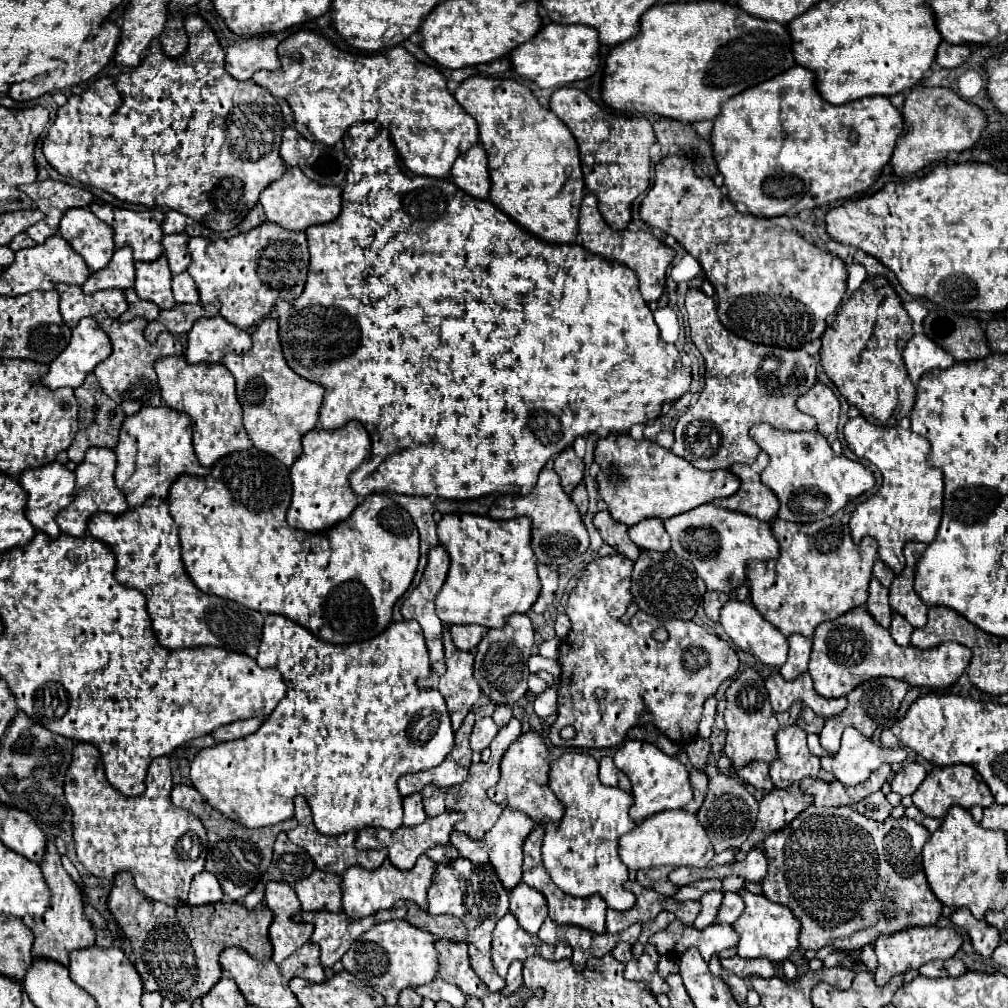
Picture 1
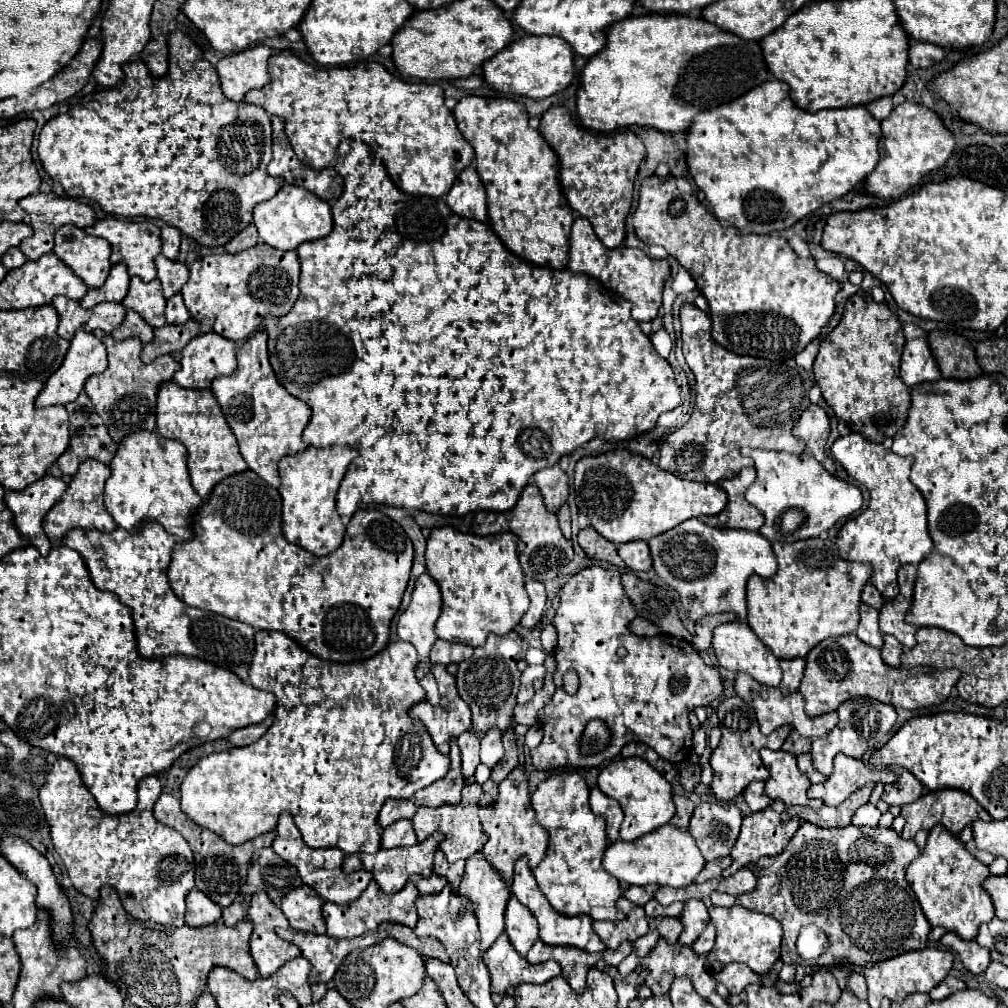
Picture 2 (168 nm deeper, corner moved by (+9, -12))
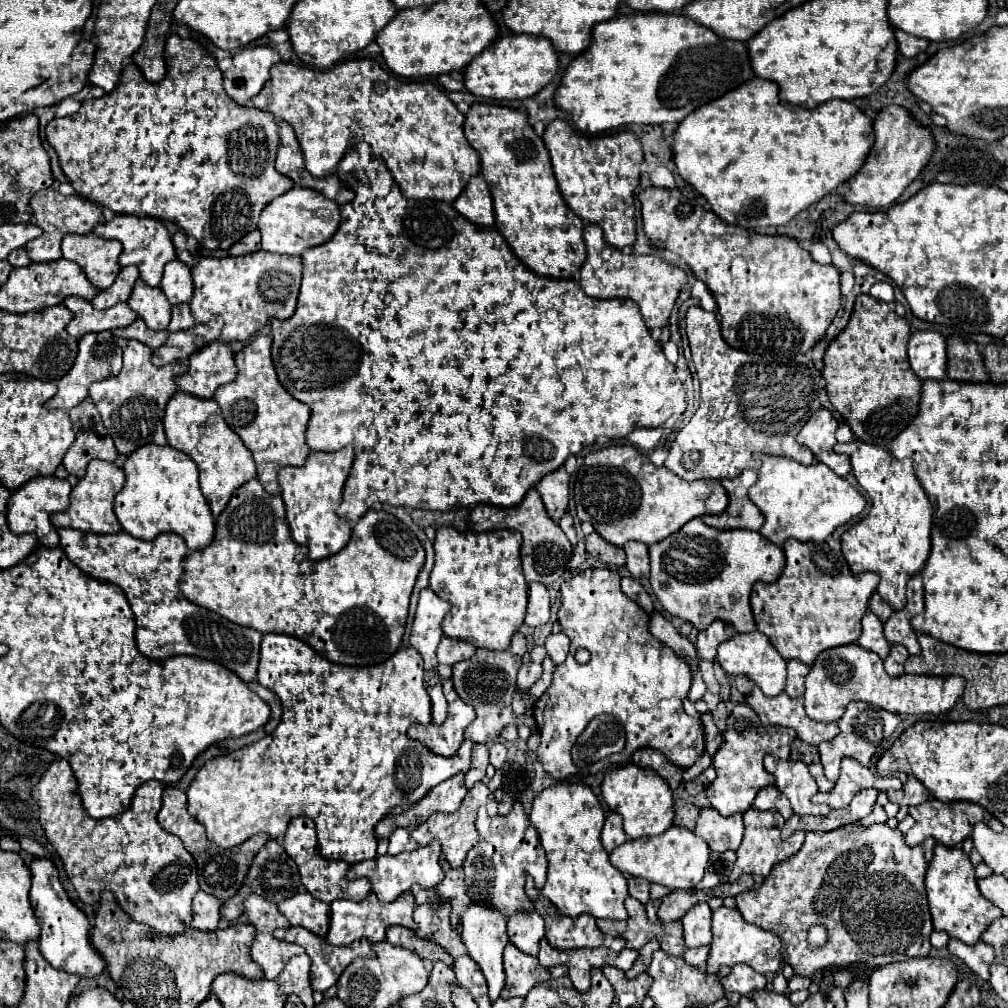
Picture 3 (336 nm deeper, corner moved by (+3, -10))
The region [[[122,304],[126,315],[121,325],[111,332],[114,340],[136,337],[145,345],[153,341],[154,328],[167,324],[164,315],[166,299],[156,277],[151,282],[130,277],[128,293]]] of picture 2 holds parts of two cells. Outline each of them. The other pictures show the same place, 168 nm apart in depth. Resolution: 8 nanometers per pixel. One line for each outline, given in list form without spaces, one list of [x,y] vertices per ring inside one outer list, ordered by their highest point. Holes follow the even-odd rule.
[[[130,277],[128,293],[122,304],[125,309],[137,312],[153,329],[167,324],[164,315],[166,299],[161,282],[156,277],[151,282],[144,282],[139,277]]]
[[[126,309],[126,315],[121,325],[111,332],[114,340],[126,340],[130,337],[140,339],[142,344],[153,341],[154,329],[134,310]]]

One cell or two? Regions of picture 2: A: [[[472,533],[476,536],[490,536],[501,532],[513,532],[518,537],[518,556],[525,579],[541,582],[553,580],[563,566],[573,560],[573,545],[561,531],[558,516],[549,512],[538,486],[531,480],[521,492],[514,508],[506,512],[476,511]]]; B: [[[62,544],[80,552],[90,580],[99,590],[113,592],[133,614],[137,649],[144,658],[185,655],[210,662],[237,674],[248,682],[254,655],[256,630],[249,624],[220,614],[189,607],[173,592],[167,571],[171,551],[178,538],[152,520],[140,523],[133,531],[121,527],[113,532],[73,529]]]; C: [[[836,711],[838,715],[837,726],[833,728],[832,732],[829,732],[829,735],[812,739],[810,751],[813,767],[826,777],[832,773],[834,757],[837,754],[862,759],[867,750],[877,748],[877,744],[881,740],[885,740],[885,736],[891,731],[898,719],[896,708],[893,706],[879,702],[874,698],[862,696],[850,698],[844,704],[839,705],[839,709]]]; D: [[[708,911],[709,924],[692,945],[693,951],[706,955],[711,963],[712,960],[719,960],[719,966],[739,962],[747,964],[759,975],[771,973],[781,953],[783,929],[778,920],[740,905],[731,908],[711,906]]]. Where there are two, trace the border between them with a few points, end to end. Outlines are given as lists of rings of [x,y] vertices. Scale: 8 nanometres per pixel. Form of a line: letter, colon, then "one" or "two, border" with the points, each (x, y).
A: one
B: one
C: one
D: two, border (709, 921), (715, 928), (715, 938), (714, 944), (707, 956)

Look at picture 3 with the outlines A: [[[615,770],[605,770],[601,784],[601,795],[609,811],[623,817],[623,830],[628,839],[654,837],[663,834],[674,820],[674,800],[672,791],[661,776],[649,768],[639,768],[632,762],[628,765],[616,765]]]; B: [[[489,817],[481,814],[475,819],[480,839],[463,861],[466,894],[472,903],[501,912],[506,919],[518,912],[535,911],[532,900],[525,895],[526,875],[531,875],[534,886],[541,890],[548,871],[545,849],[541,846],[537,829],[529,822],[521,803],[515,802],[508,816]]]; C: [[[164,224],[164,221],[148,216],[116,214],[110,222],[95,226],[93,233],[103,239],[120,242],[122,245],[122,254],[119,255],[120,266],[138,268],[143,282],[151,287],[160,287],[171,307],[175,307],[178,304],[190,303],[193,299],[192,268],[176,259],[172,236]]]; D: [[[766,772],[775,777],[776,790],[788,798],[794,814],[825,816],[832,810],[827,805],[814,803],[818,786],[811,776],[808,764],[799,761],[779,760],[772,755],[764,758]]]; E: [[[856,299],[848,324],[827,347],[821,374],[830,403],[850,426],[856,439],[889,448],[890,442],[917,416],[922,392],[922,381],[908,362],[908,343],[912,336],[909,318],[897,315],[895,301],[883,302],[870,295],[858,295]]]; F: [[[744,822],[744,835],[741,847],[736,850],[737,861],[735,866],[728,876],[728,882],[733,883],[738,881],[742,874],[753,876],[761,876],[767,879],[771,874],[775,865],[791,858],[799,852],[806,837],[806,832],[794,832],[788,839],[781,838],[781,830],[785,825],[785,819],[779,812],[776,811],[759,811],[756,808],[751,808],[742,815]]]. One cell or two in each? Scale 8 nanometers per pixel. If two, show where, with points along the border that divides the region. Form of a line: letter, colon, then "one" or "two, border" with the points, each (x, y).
A: one
B: one
C: two, border (175, 259), (171, 259), (164, 266), (159, 282), (160, 286)
D: one
E: one
F: one

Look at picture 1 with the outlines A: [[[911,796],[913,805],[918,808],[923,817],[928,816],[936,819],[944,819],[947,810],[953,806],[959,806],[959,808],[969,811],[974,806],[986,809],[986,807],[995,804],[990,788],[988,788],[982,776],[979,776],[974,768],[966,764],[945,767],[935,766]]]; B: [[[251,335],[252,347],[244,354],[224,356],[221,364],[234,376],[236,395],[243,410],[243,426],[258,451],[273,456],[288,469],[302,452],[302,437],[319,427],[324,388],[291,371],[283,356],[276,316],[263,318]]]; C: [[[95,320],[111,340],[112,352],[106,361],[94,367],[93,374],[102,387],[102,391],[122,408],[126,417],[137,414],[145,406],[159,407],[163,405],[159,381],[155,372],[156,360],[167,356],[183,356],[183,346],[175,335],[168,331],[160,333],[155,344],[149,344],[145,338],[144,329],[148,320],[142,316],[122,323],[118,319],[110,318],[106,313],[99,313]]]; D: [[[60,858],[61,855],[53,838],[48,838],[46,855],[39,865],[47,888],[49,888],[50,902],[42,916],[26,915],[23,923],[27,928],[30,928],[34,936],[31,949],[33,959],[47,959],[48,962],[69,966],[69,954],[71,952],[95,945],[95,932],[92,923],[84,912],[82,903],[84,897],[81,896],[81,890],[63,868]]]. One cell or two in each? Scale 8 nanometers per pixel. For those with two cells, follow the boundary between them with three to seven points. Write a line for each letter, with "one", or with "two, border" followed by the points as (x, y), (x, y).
A: one
B: one
C: one
D: one

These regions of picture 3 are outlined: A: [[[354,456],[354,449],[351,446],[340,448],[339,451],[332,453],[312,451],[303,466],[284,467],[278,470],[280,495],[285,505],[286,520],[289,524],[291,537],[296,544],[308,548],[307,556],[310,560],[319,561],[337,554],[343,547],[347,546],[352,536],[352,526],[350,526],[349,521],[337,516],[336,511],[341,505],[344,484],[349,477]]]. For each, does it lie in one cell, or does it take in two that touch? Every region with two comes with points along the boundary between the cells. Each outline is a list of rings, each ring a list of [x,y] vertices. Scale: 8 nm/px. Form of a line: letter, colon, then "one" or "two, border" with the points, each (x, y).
A: one

